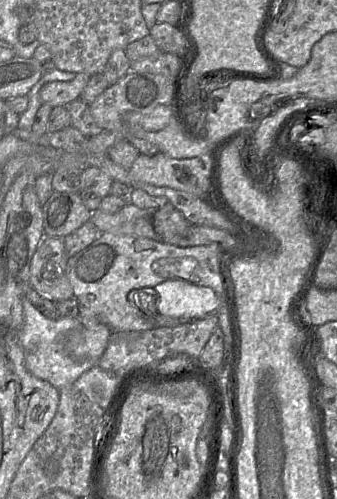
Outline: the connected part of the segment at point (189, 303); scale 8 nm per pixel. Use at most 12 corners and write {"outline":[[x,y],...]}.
{"outline":[[166,280],[151,293],[157,313],[174,319],[217,316],[209,287]]}

